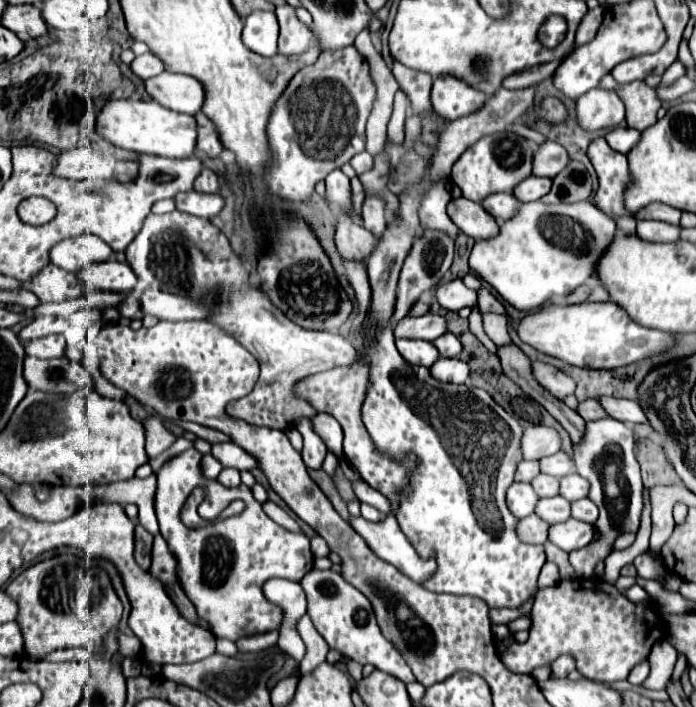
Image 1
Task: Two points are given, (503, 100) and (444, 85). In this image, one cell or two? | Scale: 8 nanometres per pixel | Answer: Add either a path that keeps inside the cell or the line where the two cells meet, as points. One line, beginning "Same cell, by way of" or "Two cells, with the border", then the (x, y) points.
Two cells, with the border (446, 123), (451, 123), (459, 118), (469, 116), (469, 114), (474, 114), (485, 105), (488, 99)

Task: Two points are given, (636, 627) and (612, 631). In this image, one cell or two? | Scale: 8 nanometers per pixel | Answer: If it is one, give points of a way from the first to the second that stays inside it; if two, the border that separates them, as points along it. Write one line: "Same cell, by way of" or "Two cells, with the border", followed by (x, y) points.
Same cell, by way of (624, 634)

